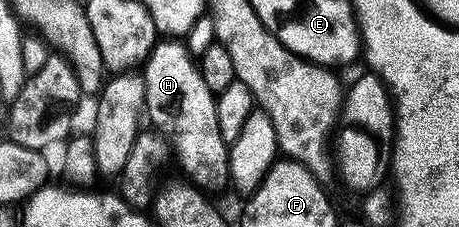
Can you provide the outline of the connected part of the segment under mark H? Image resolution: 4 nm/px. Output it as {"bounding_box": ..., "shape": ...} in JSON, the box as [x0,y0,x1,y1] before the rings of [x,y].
{"bounding_box":[141,39,231,195],"shape":[[[159,39],[156,40],[155,45],[151,48],[151,54],[147,56],[145,64],[141,69],[141,76],[145,83],[145,99],[143,105],[145,106],[145,117],[152,121],[154,128],[169,142],[170,148],[173,150],[173,157],[179,160],[179,165],[188,173],[190,184],[206,191],[208,194],[214,195],[219,193],[223,188],[228,188],[229,178],[231,172],[229,171],[229,163],[227,162],[227,151],[229,148],[228,142],[221,139],[221,127],[217,127],[217,107],[215,106],[216,94],[209,91],[209,87],[205,87],[205,79],[201,79],[201,71],[199,70],[196,58],[192,56],[187,50],[186,44],[179,39]]]}

